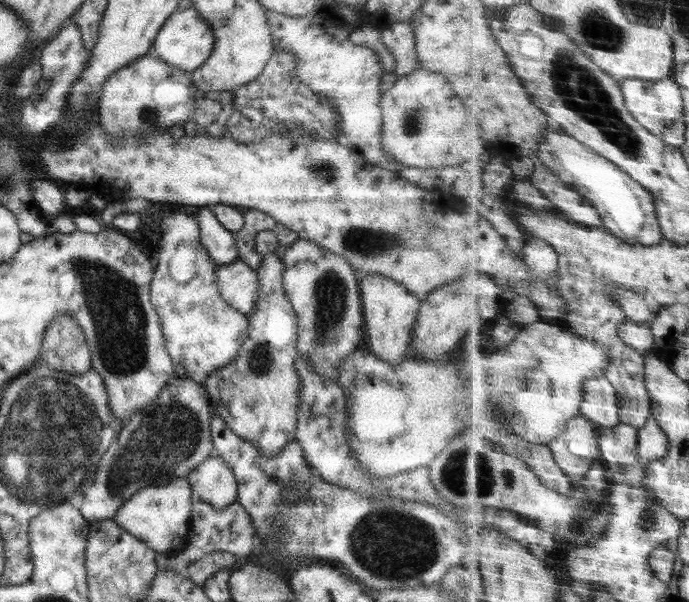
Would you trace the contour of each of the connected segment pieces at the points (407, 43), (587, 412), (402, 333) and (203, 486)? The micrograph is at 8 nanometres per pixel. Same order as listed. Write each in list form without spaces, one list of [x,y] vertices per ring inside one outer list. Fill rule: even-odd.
[[[410,22],[394,23],[380,31],[382,41],[388,45],[396,59],[394,73],[398,77],[420,68],[421,62],[416,57],[416,35]]]
[[[596,376],[584,382],[586,397],[582,415],[606,426],[614,428],[622,424],[622,413],[619,395],[614,384],[607,376]]]
[[[369,274],[360,280],[359,285],[362,316],[368,332],[370,352],[379,360],[397,366],[404,361],[406,349],[411,342],[413,326],[416,322],[421,300],[406,286],[380,274]]]
[[[213,455],[189,474],[188,483],[192,485],[194,496],[221,509],[237,500],[237,480],[232,470]]]

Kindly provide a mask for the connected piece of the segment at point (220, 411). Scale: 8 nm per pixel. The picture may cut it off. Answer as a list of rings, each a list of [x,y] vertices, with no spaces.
[[[276,253],[263,254],[262,263],[256,270],[258,274],[258,301],[254,311],[247,315],[248,341],[238,352],[237,358],[227,367],[222,367],[204,382],[205,390],[214,404],[214,415],[220,417],[238,437],[254,443],[264,455],[278,453],[284,445],[295,440],[298,418],[298,406],[301,381],[295,372],[297,357],[298,321],[292,303],[286,298],[282,276],[284,276],[284,263]]]

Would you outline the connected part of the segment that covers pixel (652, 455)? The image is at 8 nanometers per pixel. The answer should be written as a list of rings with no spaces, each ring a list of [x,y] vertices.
[[[652,414],[648,426],[640,429],[640,446],[638,446],[640,459],[645,464],[653,463],[670,453],[670,445],[668,433],[662,429],[658,417]]]

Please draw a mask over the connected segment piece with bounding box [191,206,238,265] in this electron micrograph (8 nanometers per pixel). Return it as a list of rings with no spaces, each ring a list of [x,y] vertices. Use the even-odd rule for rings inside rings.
[[[209,206],[192,209],[200,228],[200,242],[215,265],[228,265],[238,259],[238,248],[233,233],[218,222]]]

